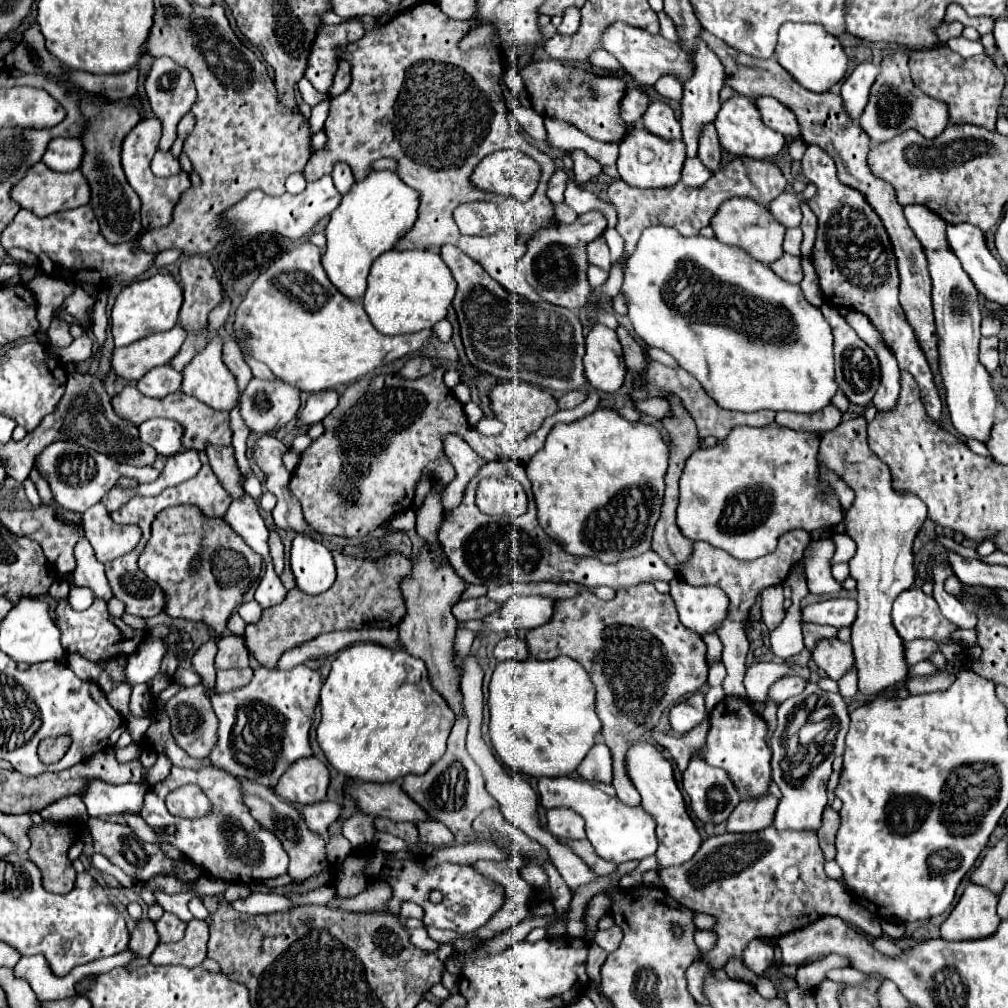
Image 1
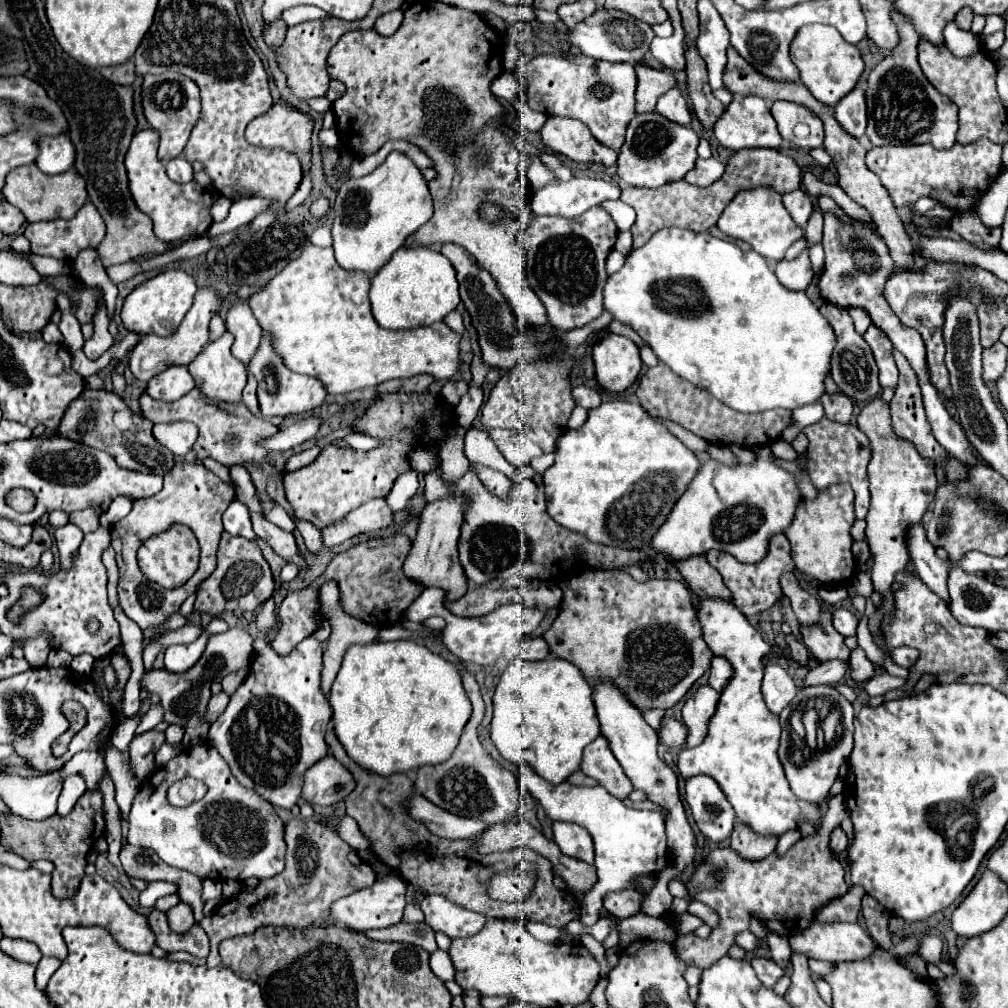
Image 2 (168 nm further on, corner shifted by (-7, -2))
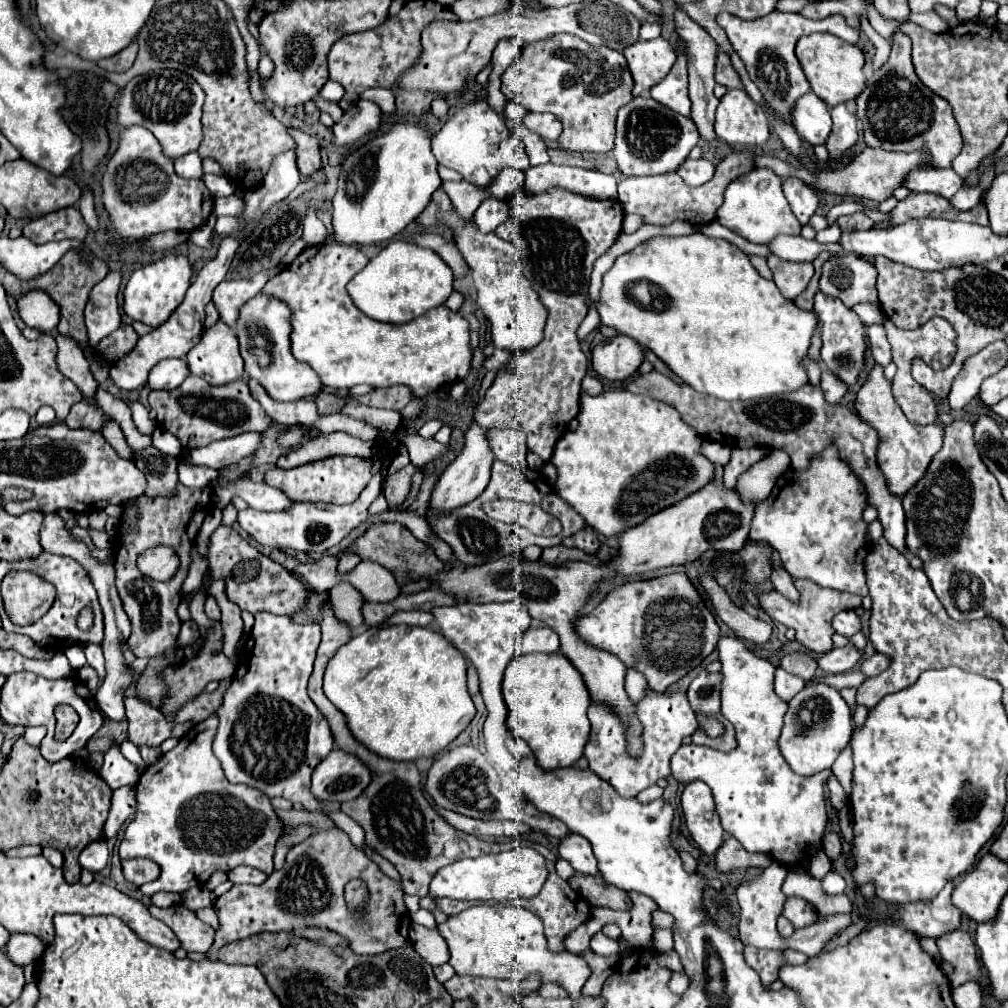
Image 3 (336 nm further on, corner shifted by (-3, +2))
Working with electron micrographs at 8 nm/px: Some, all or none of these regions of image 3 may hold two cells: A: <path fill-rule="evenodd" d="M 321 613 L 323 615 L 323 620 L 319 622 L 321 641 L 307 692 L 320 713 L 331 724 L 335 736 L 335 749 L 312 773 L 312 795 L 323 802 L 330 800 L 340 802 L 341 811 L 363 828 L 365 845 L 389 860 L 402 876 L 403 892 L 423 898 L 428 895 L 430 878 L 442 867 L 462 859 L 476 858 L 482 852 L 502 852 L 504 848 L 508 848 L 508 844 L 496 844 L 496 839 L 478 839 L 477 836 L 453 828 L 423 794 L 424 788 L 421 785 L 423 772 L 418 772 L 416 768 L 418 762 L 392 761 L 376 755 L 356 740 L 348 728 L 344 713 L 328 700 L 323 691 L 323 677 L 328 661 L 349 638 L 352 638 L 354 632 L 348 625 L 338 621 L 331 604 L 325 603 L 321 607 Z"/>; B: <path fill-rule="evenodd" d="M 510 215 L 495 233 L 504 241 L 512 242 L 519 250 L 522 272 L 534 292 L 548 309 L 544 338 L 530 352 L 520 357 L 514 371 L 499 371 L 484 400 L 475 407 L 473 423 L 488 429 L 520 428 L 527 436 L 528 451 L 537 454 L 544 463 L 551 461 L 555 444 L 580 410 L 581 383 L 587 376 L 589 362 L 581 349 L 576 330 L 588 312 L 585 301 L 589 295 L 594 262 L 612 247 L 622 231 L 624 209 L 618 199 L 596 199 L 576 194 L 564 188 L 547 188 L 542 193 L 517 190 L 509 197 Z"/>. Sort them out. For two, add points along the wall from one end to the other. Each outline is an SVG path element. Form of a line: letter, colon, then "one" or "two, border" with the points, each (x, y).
A: two, border (335, 747), (337, 746), (355, 755), (369, 769), (372, 779), (359, 795), (341, 803)
B: one

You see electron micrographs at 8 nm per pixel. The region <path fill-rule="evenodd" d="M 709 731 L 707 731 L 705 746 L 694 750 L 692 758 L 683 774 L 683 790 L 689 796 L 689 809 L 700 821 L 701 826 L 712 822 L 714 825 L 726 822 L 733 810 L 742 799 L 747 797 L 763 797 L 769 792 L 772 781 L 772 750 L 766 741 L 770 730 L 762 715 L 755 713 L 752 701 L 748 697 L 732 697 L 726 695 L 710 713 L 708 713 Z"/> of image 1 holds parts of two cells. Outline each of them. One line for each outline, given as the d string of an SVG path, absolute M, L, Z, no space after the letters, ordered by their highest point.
M726 695L708 713L708 720L710 726L705 746L694 750L692 757L699 757L709 766L724 770L740 798L767 796L772 781L772 750L766 741L770 730L762 715L755 713L752 701L748 697Z
M699 757L690 758L689 764L683 774L683 790L689 796L689 809L695 814L694 816L700 821L701 826L712 822L714 825L726 822L729 819L737 804L741 802L739 792L731 782L728 774L714 766L709 766Z

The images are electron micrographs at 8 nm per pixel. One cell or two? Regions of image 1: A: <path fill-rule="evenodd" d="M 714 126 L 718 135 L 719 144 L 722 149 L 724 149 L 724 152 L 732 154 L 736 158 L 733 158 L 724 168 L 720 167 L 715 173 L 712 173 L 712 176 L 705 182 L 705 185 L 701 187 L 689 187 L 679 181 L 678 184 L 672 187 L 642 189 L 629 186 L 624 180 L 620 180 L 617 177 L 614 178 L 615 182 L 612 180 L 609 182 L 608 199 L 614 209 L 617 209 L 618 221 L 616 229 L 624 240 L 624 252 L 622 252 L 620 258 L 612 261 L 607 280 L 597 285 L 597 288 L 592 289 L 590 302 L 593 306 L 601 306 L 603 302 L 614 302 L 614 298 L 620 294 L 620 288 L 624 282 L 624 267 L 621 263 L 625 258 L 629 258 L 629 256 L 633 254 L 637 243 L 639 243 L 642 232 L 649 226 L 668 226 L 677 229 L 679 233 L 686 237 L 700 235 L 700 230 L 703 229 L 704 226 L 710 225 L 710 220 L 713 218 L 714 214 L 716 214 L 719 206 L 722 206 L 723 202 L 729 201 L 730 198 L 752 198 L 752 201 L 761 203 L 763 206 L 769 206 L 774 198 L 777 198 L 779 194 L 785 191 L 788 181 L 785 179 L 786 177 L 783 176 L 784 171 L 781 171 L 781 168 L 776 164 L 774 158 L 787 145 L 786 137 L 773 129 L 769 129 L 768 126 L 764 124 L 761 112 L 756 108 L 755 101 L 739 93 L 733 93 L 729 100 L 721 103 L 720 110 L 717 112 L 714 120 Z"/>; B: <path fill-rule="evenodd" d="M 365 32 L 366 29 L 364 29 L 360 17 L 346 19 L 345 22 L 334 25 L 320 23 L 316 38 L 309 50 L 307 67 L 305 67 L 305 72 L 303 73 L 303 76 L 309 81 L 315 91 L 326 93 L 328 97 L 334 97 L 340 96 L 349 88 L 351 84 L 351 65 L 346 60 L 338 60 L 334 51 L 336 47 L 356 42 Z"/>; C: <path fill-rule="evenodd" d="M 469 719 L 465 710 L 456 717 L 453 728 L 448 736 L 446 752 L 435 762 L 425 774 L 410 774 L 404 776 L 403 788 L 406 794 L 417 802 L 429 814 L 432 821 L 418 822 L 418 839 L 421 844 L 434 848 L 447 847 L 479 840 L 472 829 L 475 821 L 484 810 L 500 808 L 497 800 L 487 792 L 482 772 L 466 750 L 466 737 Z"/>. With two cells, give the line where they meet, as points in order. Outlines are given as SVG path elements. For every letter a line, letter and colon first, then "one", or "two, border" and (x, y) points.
A: two, border (736, 157), (748, 156), (758, 159), (771, 158), (773, 160)
B: two, border (339, 60), (332, 76), (332, 82), (326, 93)
C: two, border (433, 820), (440, 821), (453, 834), (453, 843)

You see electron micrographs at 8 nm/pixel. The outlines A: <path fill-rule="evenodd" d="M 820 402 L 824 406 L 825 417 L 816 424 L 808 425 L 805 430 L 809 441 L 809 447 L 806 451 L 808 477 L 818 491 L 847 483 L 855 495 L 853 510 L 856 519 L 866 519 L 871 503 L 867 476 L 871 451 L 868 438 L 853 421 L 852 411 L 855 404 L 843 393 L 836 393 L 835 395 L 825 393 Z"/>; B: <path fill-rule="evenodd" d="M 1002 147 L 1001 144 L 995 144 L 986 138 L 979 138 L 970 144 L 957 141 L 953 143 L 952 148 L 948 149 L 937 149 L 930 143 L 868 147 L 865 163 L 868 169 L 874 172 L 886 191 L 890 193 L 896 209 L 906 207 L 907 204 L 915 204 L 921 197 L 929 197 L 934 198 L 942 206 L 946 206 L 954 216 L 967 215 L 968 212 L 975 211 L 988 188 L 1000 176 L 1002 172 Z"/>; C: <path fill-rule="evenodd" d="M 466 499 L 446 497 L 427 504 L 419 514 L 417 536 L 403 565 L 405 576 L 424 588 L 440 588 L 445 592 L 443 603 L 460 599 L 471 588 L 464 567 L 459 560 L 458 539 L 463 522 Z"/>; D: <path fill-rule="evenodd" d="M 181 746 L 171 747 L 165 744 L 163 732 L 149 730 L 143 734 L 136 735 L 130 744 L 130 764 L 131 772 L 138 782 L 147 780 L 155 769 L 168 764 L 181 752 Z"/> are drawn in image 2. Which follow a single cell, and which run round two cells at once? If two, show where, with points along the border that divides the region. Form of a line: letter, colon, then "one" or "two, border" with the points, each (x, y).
A: two, border (825, 417), (840, 423), (852, 421)
B: one
C: one
D: two, border (164, 743), (154, 755), (154, 764), (157, 767)

